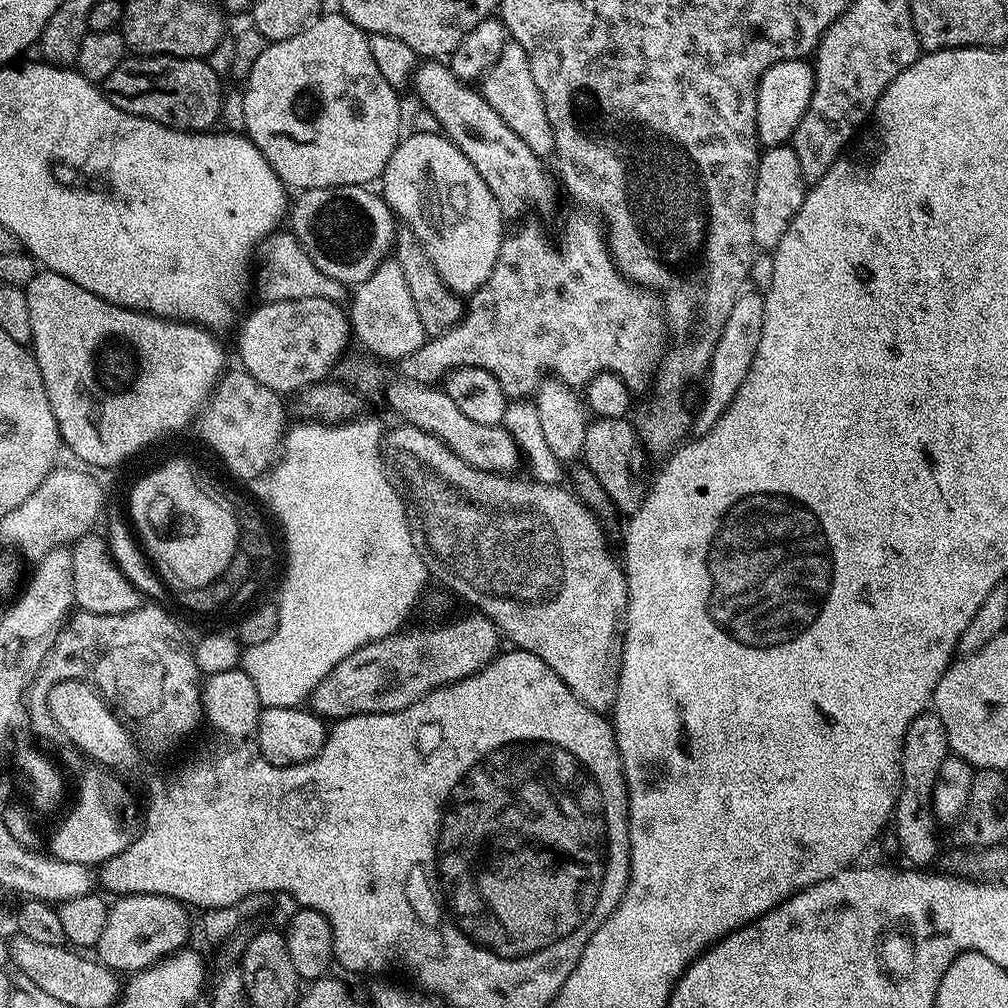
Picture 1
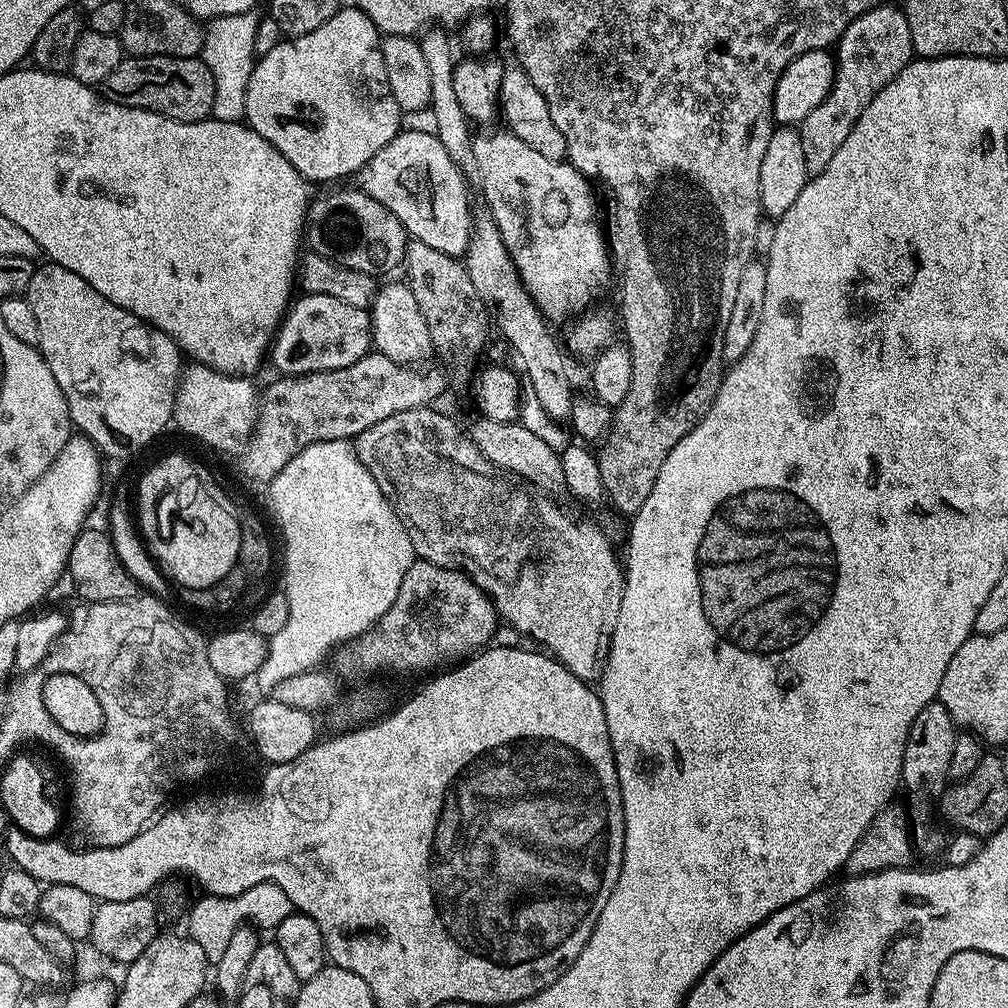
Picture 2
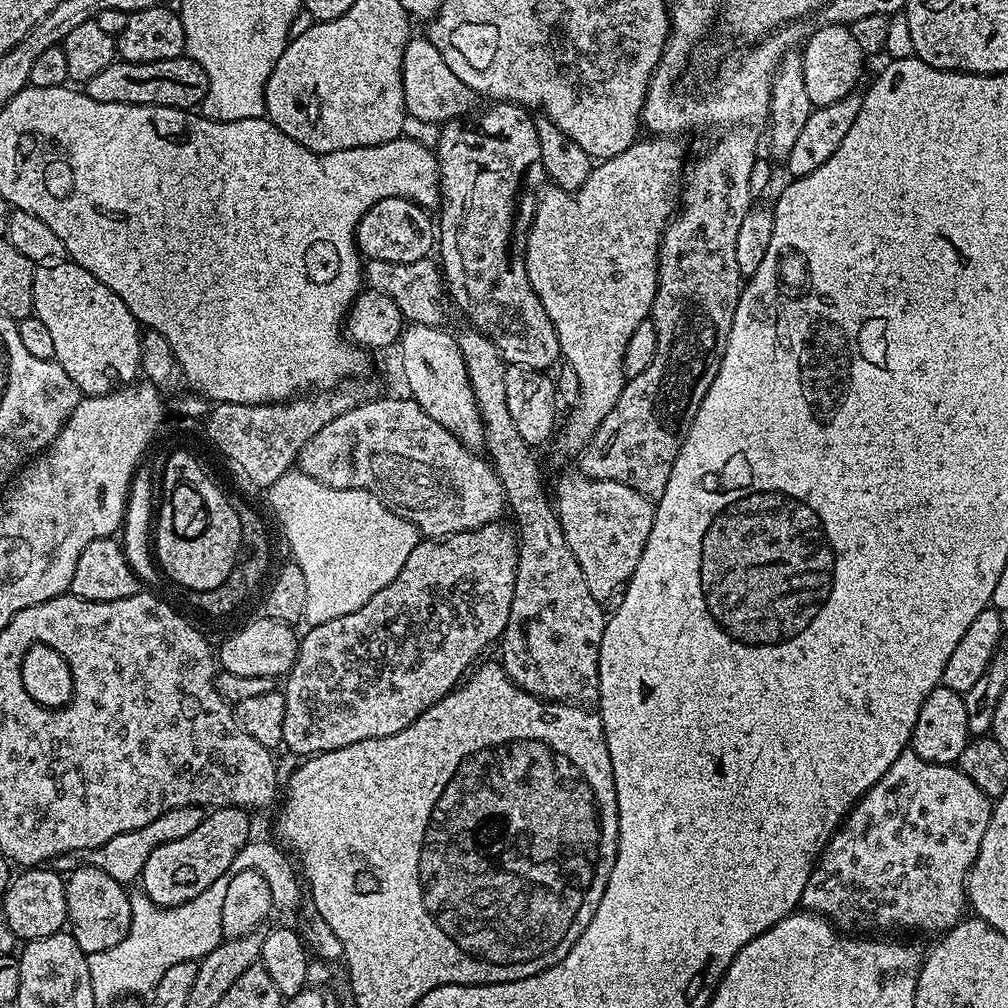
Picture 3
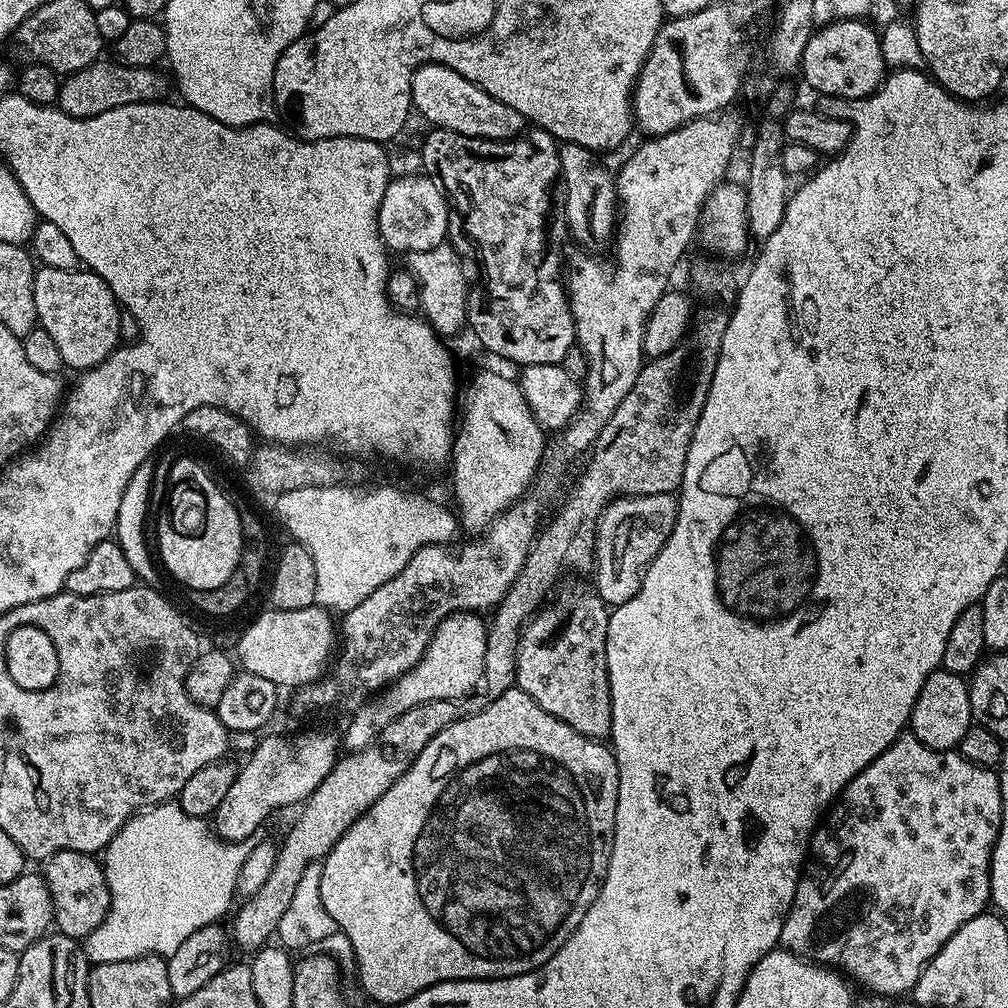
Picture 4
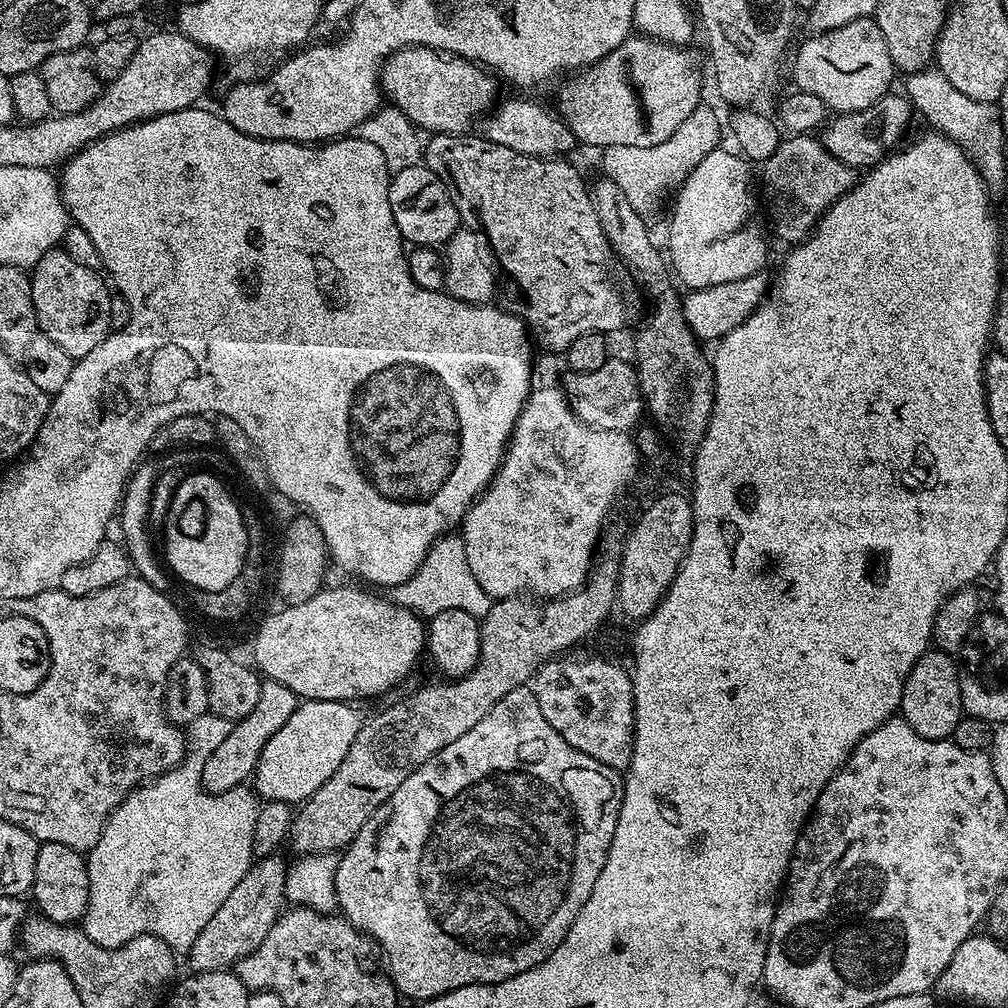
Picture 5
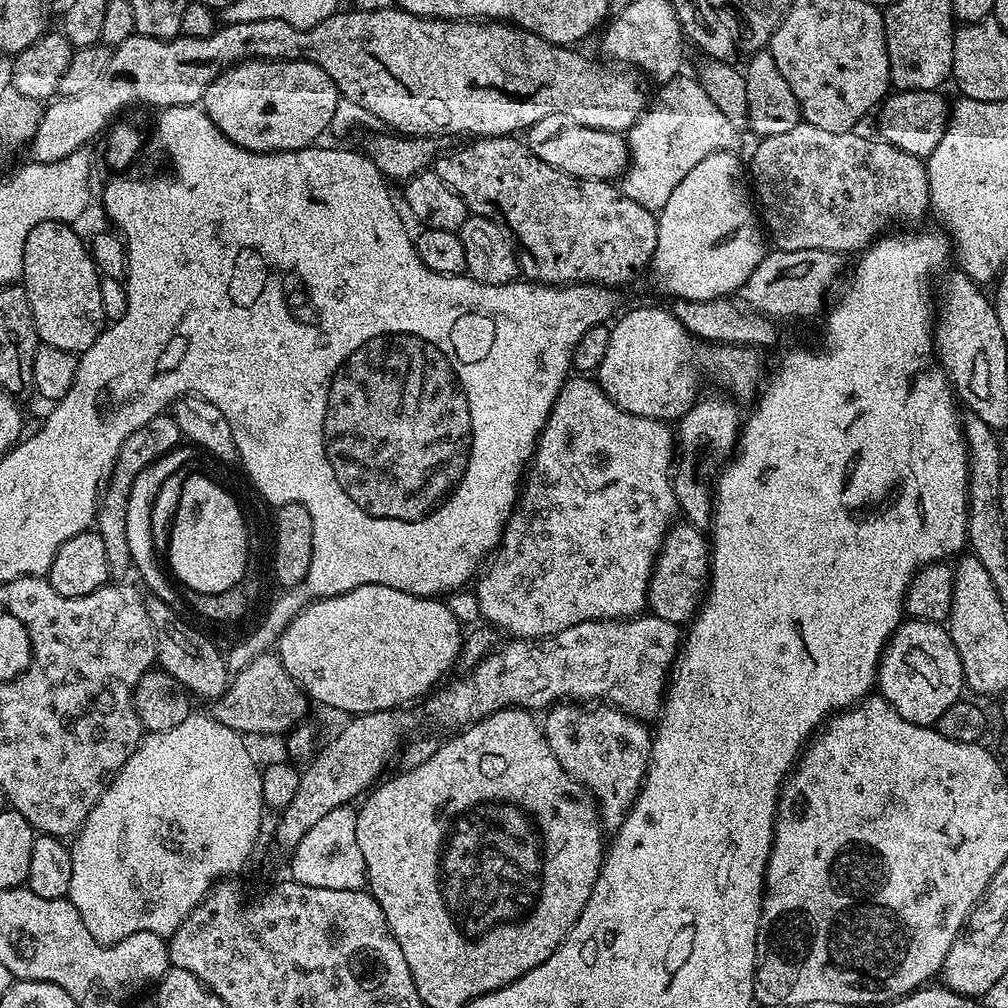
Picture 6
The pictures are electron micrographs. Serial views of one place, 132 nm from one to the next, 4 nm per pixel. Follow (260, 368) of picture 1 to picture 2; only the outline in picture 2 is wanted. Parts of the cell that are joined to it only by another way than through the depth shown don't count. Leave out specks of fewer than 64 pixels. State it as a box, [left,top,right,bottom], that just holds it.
[270,292,374,376]

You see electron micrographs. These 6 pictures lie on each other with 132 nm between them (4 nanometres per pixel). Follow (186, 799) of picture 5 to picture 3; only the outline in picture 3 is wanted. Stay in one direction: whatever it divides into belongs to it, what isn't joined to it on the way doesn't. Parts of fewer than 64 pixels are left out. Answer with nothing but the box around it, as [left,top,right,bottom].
[87,877,229,1005]

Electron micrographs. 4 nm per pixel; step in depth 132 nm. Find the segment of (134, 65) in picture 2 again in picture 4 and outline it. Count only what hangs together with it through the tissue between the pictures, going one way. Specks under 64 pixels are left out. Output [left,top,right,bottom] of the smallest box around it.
[58,58,169,118]

